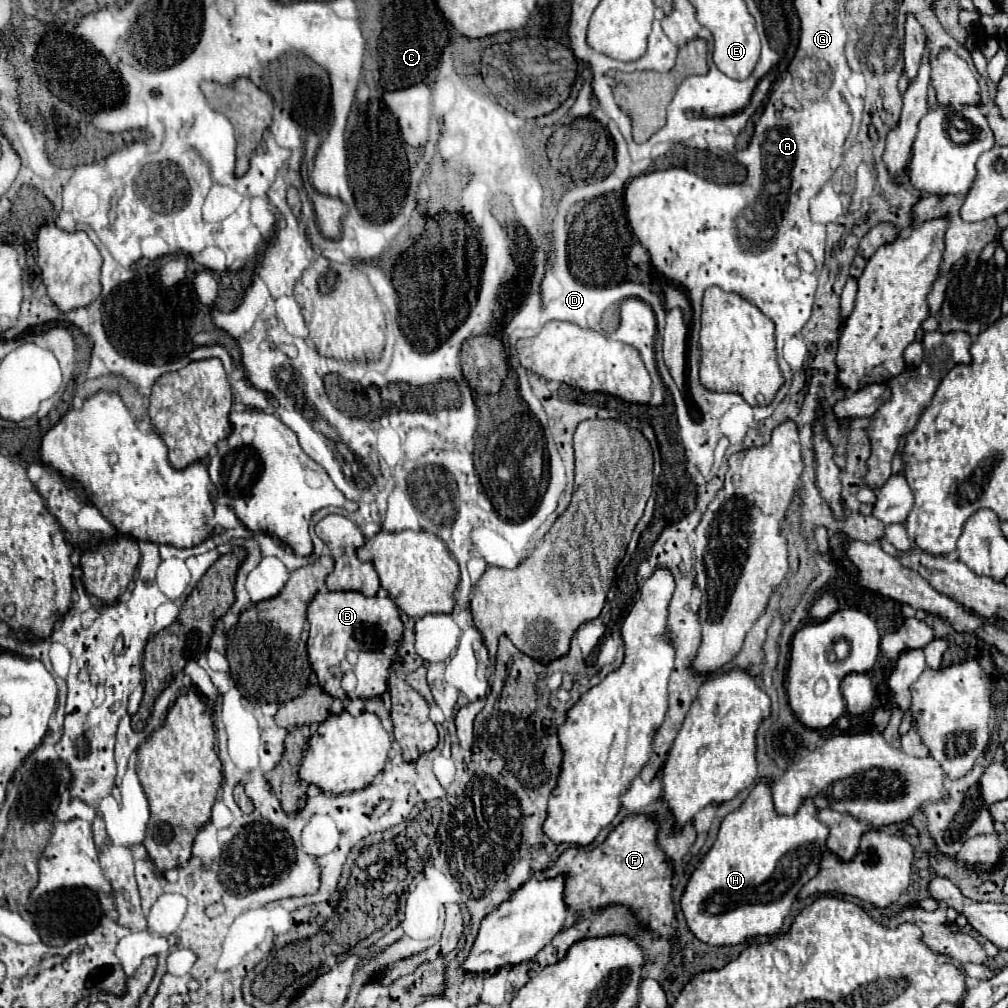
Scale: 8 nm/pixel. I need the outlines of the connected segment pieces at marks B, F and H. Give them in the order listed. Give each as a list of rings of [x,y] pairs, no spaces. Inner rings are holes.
[[[321,591],[313,597],[309,609],[307,609],[307,619],[309,619],[309,639],[307,639],[307,651],[309,651],[309,661],[313,671],[317,673],[319,687],[339,699],[375,699],[381,697],[387,691],[387,679],[389,679],[389,667],[393,663],[401,663],[403,659],[399,657],[399,641],[403,637],[403,621],[399,615],[399,609],[395,603],[379,597],[365,597],[355,591]],[[343,671],[353,671],[357,675],[357,687],[353,693],[345,693],[341,689],[341,677]]]
[[[643,813],[627,815],[595,849],[571,847],[547,871],[547,877],[559,873],[567,875],[565,903],[573,911],[585,911],[589,907],[603,905],[627,905],[637,915],[641,909],[641,921],[663,937],[675,937],[673,917],[675,905],[671,905],[673,869],[667,853],[657,845],[659,823]]]
[[[761,777],[755,783],[741,807],[723,819],[715,845],[693,871],[681,897],[681,909],[685,913],[687,925],[699,941],[709,945],[739,945],[747,939],[775,935],[781,931],[785,917],[797,899],[797,893],[819,873],[819,863],[827,853],[825,841],[829,837],[829,829],[817,819],[817,813],[819,809],[807,797],[795,815],[779,815],[773,805],[771,781]]]

